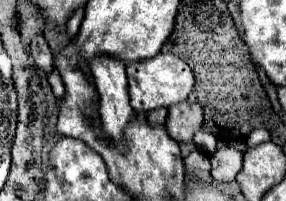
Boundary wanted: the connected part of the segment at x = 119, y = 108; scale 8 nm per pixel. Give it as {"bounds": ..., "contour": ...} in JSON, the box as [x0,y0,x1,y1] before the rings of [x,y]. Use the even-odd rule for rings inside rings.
{"bounds":[88,54,134,142],"contour":[[[98,54],[88,64],[96,90],[100,94],[100,118],[104,132],[120,142],[122,130],[130,122],[134,110],[128,100],[126,72],[120,58],[112,54]]]}

